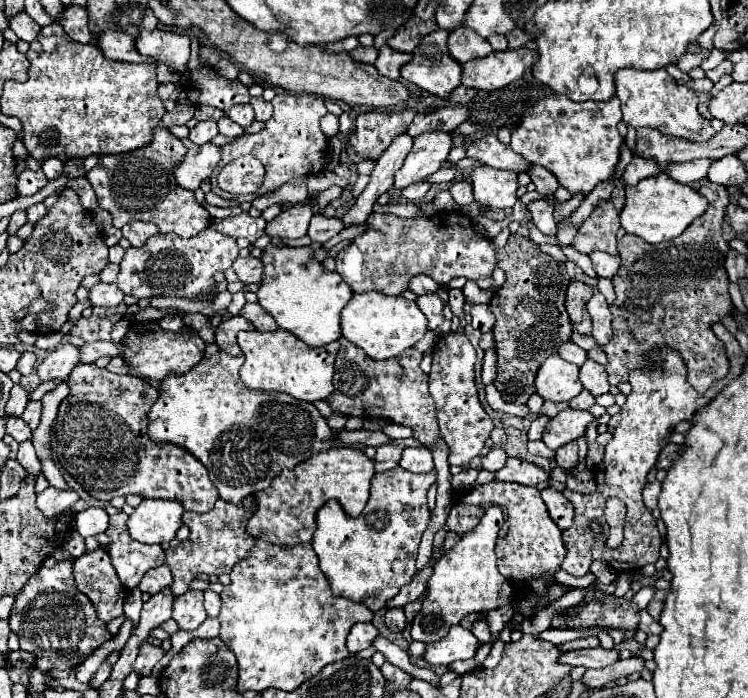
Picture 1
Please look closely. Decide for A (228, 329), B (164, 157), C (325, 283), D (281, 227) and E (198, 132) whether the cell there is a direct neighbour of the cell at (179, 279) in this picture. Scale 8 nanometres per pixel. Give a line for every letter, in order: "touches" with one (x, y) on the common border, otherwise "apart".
A: apart
B: touches (183, 237)
C: apart
D: apart
E: apart

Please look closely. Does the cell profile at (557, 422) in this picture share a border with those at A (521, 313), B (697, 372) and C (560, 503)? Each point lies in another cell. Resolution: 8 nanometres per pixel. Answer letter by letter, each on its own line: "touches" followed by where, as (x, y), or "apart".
A: apart
B: apart
C: apart

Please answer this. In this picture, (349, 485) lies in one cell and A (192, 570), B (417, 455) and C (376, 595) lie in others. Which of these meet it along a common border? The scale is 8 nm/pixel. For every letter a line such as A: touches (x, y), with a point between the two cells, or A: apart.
A: touches (247, 523)
B: apart
C: touches (341, 508)

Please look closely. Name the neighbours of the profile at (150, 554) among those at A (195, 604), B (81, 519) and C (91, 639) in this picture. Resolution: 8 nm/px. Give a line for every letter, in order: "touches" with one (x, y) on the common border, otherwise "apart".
A: apart
B: touches (108, 525)
C: apart

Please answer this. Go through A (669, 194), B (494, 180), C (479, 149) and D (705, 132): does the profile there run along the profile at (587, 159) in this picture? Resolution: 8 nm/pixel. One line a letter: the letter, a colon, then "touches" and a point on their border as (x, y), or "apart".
A: apart
B: apart
C: touches (520, 154)
D: touches (620, 106)

